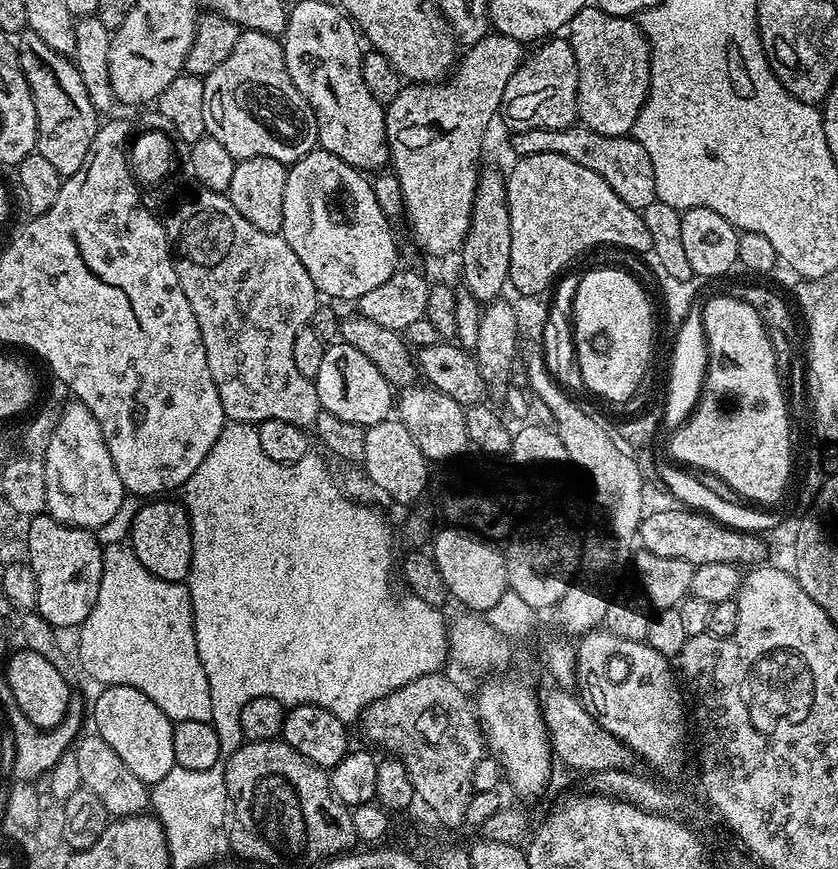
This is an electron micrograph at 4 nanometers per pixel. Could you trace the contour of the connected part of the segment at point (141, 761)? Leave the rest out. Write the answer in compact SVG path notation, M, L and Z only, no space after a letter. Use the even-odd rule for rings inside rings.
M110 684L99 689L100 697L90 708L90 720L96 723L95 731L114 749L114 754L136 777L149 786L164 781L176 767L174 758L174 722L142 690L130 686Z

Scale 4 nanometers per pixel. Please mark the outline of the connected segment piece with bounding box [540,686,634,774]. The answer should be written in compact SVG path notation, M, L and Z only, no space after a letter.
M550 687L548 693L540 700L540 709L544 711L544 721L548 727L548 736L552 742L555 759L576 772L591 774L606 770L628 770L633 767L632 752L614 734L610 734L602 725L584 709L579 695L564 691L560 687Z

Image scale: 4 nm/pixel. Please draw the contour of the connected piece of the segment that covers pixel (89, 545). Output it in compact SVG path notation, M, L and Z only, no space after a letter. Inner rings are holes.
M49 514L32 517L26 543L26 563L34 570L38 582L35 611L56 630L79 629L98 598L104 557L102 545L89 529L64 525Z

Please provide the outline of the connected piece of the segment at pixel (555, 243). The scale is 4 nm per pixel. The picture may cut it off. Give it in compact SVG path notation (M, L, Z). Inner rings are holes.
M530 154L519 157L515 162L517 164L513 166L512 173L509 171L506 176L508 209L510 210L510 270L508 271L508 279L513 289L516 287L524 296L536 296L539 292L544 291L547 293L557 283L561 273L565 271L563 268L575 256L581 255L580 257L583 257L589 250L597 249L600 242L613 241L618 247L624 244L628 247L628 251L637 254L651 253L652 239L650 238L650 230L646 230L643 215L626 202L622 202L622 198L618 198L618 194L614 194L614 190L610 190L610 186L606 186L606 182L602 182L602 178L598 178L598 174L594 174L594 170L586 170L586 166L578 166L578 162L574 162L562 154Z

